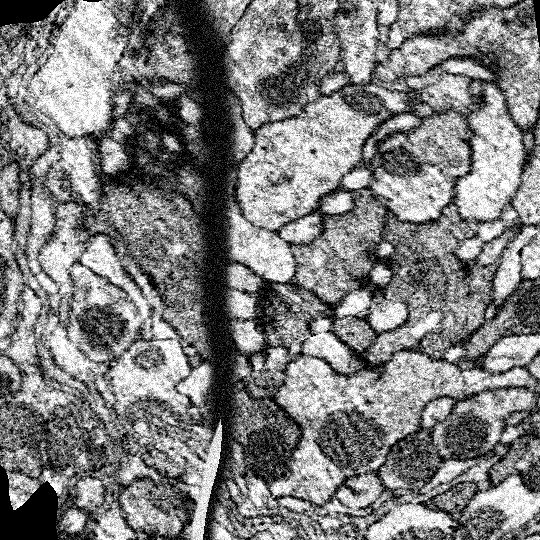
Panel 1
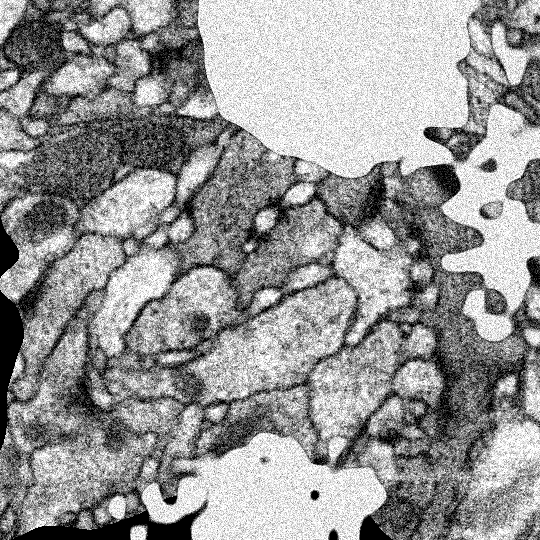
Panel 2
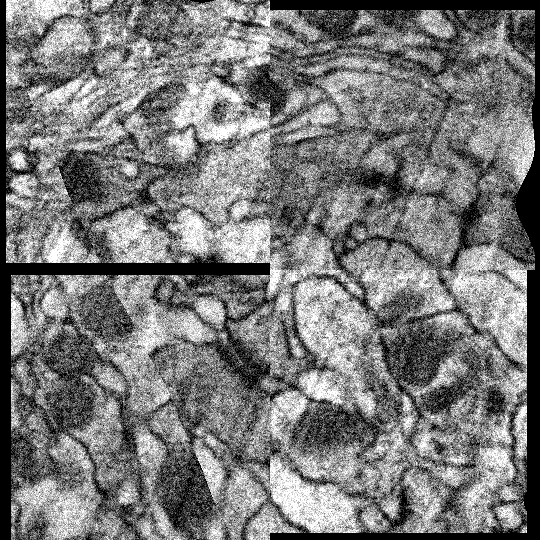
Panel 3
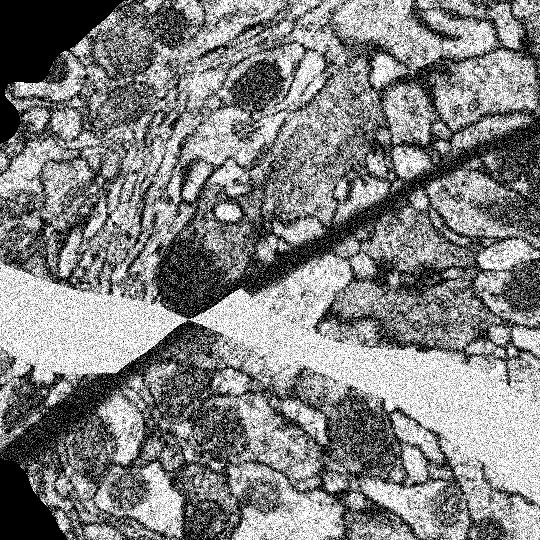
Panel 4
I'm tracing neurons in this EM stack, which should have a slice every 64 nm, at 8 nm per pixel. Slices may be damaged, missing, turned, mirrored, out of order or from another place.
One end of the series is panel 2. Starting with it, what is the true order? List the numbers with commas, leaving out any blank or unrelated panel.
2, 1, 3, 4

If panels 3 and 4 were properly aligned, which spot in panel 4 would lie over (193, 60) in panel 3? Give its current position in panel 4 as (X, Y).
(186, 110)

